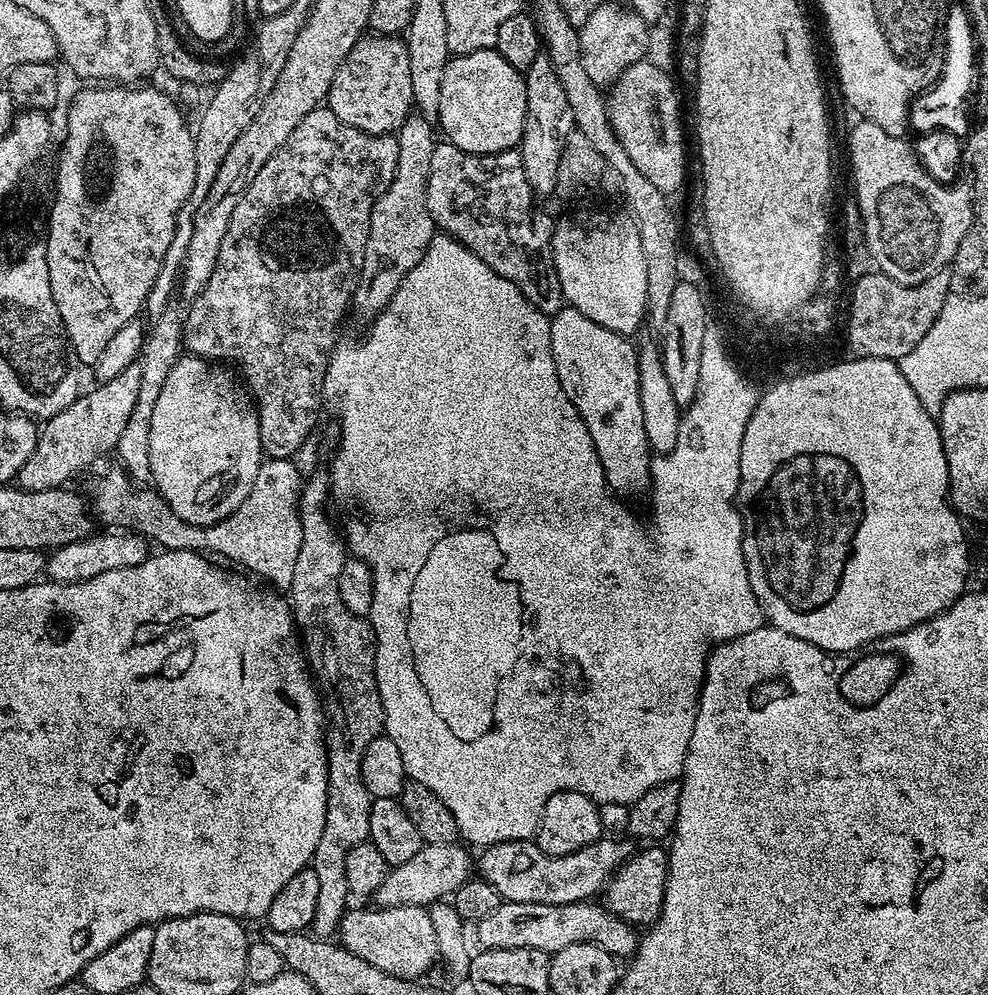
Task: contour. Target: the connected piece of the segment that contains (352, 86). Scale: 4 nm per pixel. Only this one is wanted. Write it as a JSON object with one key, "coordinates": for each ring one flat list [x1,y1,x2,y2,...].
{"coordinates":[[365,34,346,54,328,91,326,107,346,126,354,126,371,136,395,133,414,108,410,86,410,54,399,35]]}

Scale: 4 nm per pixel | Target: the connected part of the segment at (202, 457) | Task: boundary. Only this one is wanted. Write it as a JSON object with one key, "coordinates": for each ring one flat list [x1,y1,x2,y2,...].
{"coordinates":[[181,355,166,377,151,419,151,483,178,518,203,528,222,522,246,502,264,456,253,397,227,370,203,356]]}

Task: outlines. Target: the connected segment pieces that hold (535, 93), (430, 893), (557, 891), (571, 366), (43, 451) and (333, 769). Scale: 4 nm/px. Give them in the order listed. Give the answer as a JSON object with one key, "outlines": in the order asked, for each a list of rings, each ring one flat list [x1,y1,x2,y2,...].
{"outlines":[[[541,54,534,58,534,62,524,72,526,82,526,126,518,145,518,151,522,158,522,166,526,170,526,182,530,182,533,193,537,197,552,196,556,191,558,182,558,162,562,158,562,150,566,146,566,138,575,129,574,113,570,110,569,99,562,90,555,66,547,54]],[[459,843,425,844,409,861,389,869,386,881,382,882,372,897,373,903,379,908,393,908,400,905,427,907,450,896,465,881,471,879,474,870,473,857,471,860,461,846,463,845]],[[601,838,582,850,551,856,532,840,511,840,489,844,478,856,479,879,490,882,498,890,501,901,510,903,542,903,543,905,570,906,599,897,612,875,632,857,634,844,628,838]],[[571,306,561,308,550,320,550,350,558,370,558,382,566,398,570,398,583,418,586,430,590,430,590,438,594,442,594,450,598,454,598,462,608,480,609,489,620,498,628,498,624,496,632,496,635,492,647,493,652,478,652,456,646,438,646,426,642,426,638,348,632,342,627,336,606,330,606,326,598,326,598,322,586,318,586,314]],[[140,362,126,366,126,370,122,370,122,374,118,374,118,378,110,378,97,383,95,385,97,388,92,388,89,392,87,389,83,394,77,396,70,406,66,406,66,410,43,421,36,437,34,454,30,454,30,458,26,458,26,466,22,466,20,471,19,487,25,488,28,492,37,492,71,485,73,483,71,480,79,472,86,471,99,456,106,455,108,451,111,453,117,447,122,432,127,428,130,414,134,413,134,404,137,401,138,390,141,389,141,381,142,366]],[[336,750,328,754,328,793,326,794,326,826,322,826,322,838,318,838,318,850,314,850,310,867,318,874,318,910,314,910,311,931,320,938,337,935,340,919,350,907,348,883,346,882,346,854,354,846,368,840,370,830,370,806,372,795,362,782,362,764,356,762,358,754]]]}

